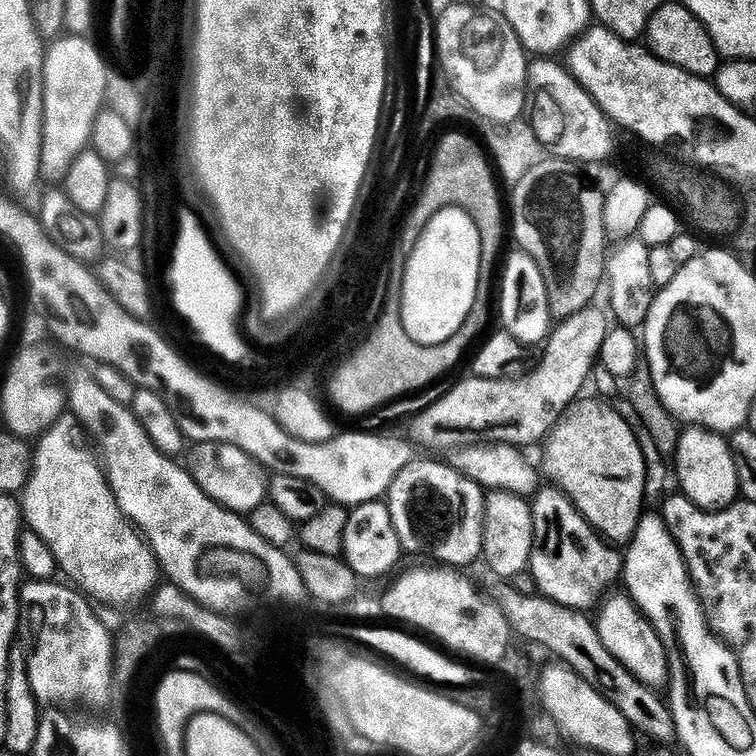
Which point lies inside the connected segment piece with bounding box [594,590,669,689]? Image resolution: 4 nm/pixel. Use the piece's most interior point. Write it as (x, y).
(625, 631)

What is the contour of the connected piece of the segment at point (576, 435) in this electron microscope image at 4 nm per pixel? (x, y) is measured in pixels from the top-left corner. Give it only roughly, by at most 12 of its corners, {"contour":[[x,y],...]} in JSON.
{"contour":[[576,399],[542,472],[609,545],[646,512],[644,444]]}

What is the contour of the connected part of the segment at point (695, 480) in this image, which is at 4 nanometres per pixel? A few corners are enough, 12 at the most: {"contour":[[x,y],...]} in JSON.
{"contour":[[685,427],[674,455],[683,496],[708,512],[740,496],[731,443]]}

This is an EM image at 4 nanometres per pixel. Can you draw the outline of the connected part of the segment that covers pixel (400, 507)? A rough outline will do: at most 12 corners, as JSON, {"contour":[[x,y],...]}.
{"contour":[[416,458],[386,503],[405,553],[464,570],[484,554],[486,492]]}

